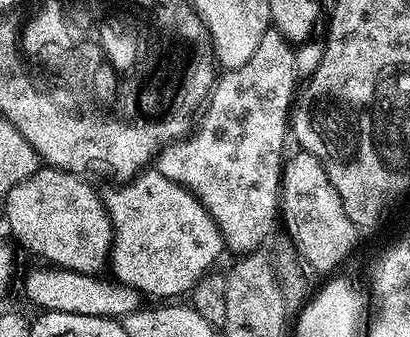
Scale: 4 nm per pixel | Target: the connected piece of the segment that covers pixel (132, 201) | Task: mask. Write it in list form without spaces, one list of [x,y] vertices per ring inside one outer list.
[[[146,170],[133,180],[121,186],[106,186],[101,189],[100,195],[103,204],[106,205],[106,212],[110,216],[110,223],[114,230],[114,239],[112,241],[112,264],[114,260],[114,272],[112,272],[113,279],[120,284],[127,284],[132,286],[138,292],[142,293],[143,297],[150,298],[150,296],[174,296],[170,298],[178,298],[178,295],[189,293],[190,289],[194,287],[198,281],[215,267],[214,259],[217,258],[221,252],[224,252],[224,245],[222,243],[222,236],[218,232],[218,228],[214,225],[214,219],[208,214],[206,207],[186,188],[181,188],[176,182],[172,182],[164,176],[164,174],[157,170]]]

